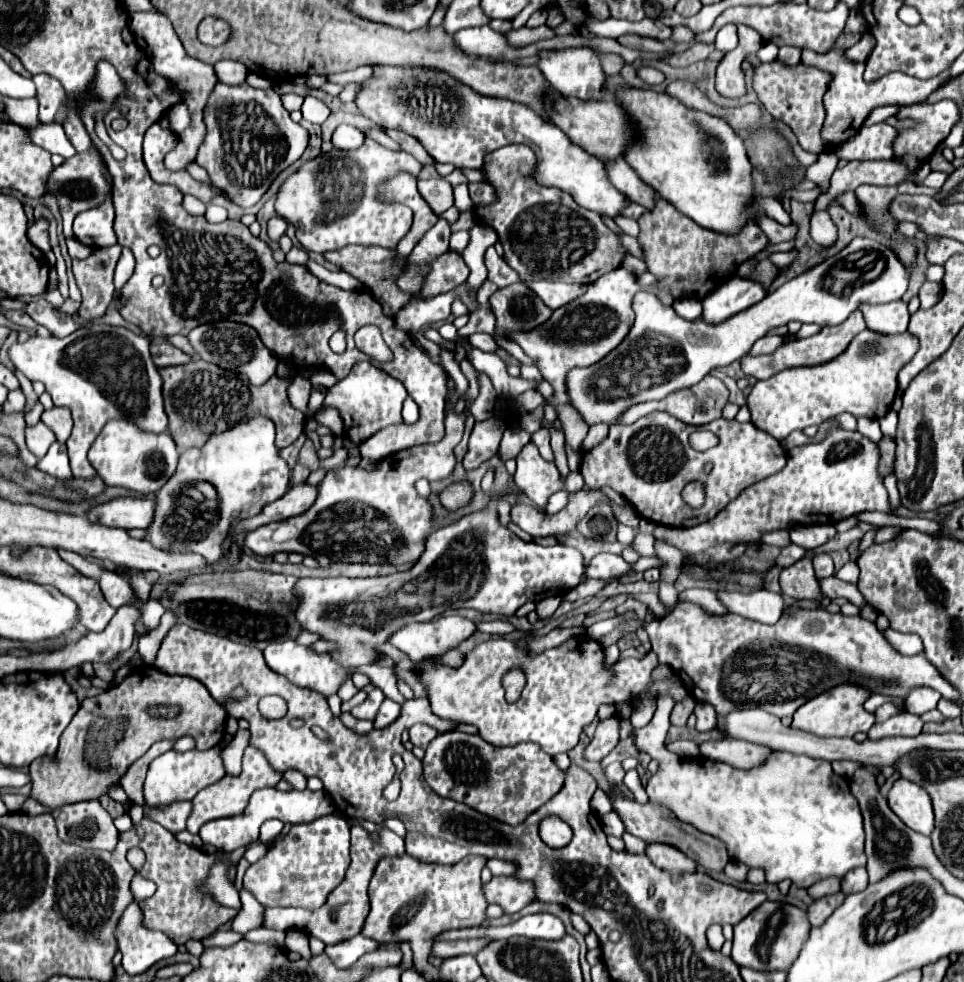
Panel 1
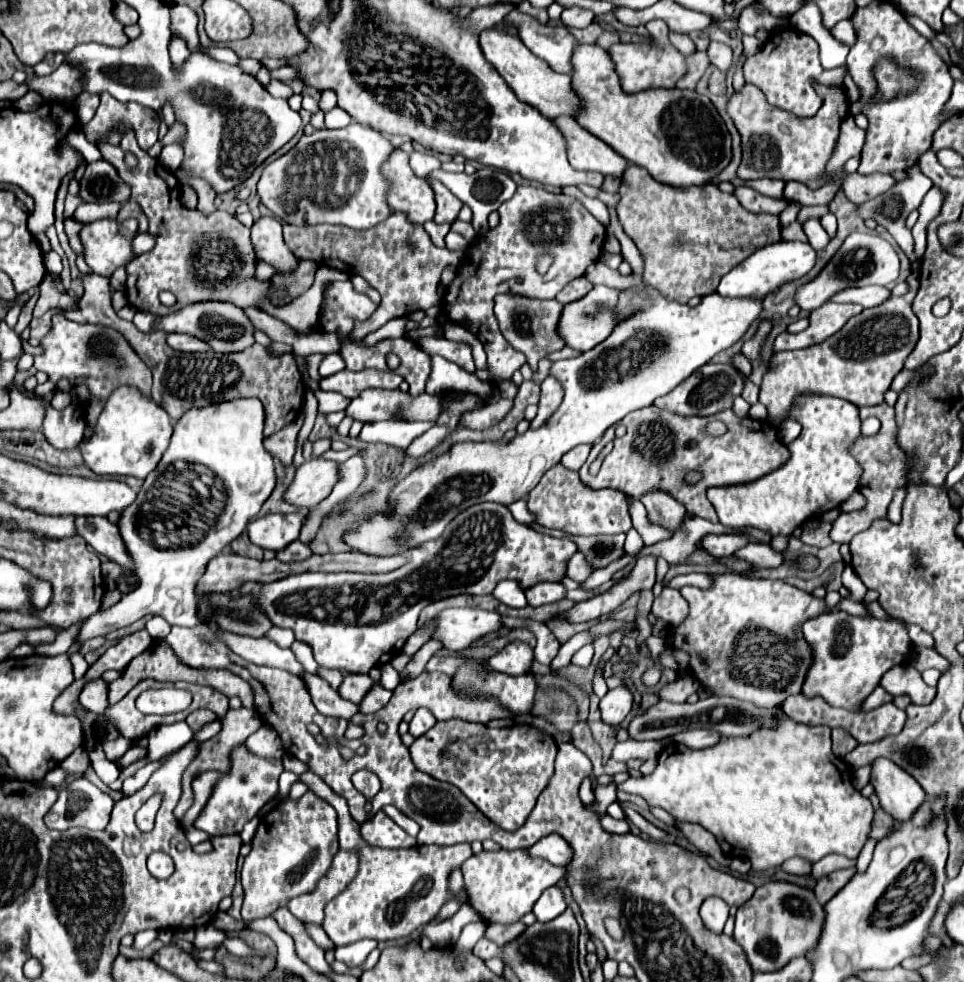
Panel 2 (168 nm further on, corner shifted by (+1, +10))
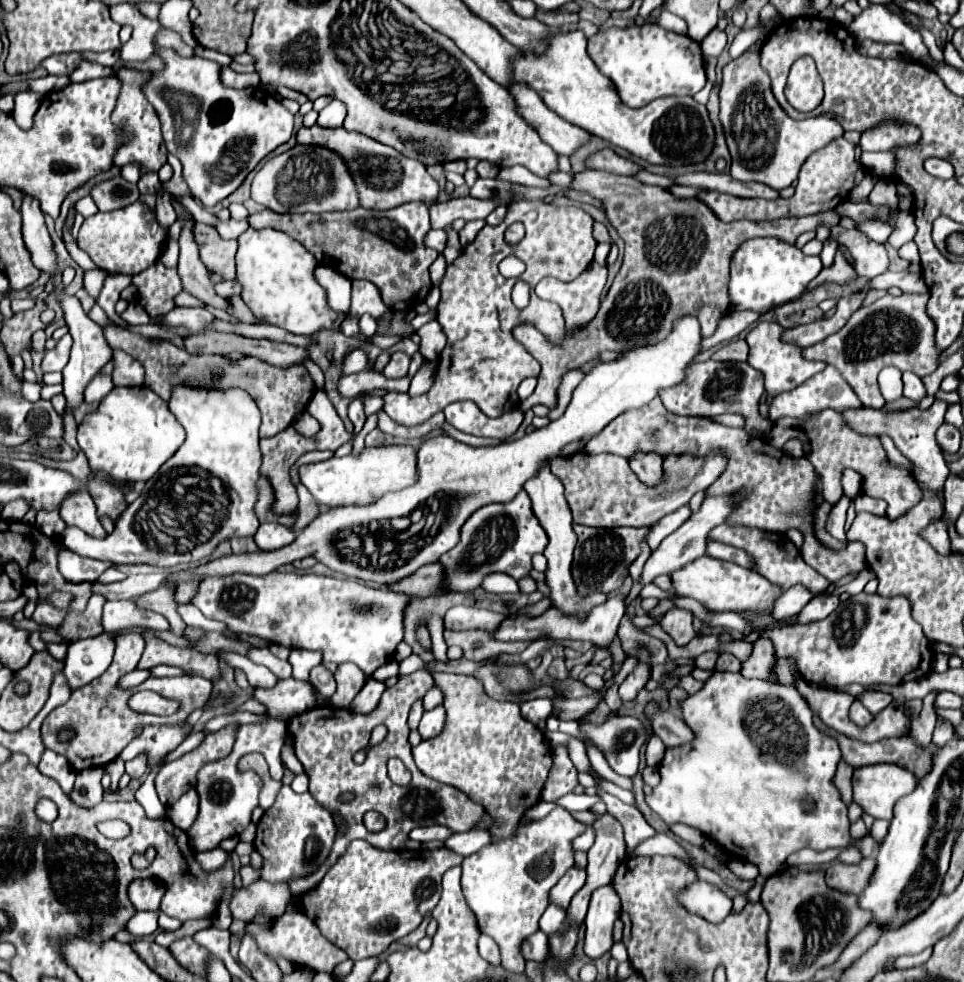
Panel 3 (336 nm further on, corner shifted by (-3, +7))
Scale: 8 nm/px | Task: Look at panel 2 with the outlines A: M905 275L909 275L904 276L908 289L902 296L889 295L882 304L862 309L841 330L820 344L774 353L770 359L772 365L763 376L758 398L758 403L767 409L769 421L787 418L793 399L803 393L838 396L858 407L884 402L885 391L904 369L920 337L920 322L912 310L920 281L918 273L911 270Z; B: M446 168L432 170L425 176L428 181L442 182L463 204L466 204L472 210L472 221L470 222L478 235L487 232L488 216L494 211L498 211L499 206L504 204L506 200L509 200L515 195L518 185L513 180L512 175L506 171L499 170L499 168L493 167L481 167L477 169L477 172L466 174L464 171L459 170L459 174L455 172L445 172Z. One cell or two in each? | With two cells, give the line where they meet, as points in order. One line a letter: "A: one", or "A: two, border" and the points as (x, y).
A: one
B: one

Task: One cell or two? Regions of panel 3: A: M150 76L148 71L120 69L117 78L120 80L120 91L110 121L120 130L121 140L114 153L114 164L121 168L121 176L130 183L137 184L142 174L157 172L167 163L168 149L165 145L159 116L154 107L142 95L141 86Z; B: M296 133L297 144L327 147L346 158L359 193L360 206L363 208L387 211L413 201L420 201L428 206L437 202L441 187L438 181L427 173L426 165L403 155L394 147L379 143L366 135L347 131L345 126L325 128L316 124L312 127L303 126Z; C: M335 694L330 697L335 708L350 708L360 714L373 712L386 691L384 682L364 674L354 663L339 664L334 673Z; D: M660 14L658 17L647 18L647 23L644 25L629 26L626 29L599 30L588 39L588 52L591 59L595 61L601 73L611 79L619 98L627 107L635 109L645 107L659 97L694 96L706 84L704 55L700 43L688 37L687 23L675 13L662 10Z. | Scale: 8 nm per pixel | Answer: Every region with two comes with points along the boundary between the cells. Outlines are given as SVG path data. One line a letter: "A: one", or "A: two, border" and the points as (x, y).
A: two, border (120, 167), (136, 161), (141, 166), (139, 170), (142, 173)
B: one
C: two, border (368, 676), (350, 703), (350, 707)
D: two, border (646, 24), (658, 24), (687, 36)

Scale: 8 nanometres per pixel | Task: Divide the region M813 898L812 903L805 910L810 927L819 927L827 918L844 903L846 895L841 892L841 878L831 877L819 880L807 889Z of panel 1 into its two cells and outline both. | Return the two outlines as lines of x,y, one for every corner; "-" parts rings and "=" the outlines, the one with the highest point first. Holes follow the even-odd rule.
831,877
825,880
819,880
819,882
809,886
807,891
813,900
832,896
832,894
841,891
841,878
=
838,891
836,894
832,894
832,896
813,900
808,909
805,910
810,927
822,926
832,912
844,903
845,898
846,895

